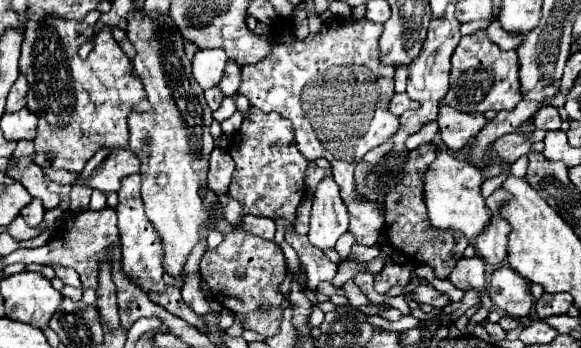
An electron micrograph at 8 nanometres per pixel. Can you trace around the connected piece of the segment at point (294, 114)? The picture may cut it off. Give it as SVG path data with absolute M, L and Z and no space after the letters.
M365 18L357 22L327 22L323 24L317 36L307 36L303 42L295 40L289 28L291 28L289 22L279 24L275 30L277 38L273 42L273 54L269 54L269 58L259 62L257 66L251 64L243 68L247 70L247 78L243 78L239 94L245 96L255 108L263 112L279 112L283 118L291 120L297 148L307 160L327 158L331 162L333 178L337 186L341 188L341 198L351 216L349 232L355 236L359 244L373 246L383 232L383 214L379 212L377 204L367 202L365 198L357 196L353 170L371 148L387 142L397 132L397 126L399 126L397 116L389 112L389 100L395 94L393 90L395 68L389 64L383 64L379 58L381 24L369 22Z

